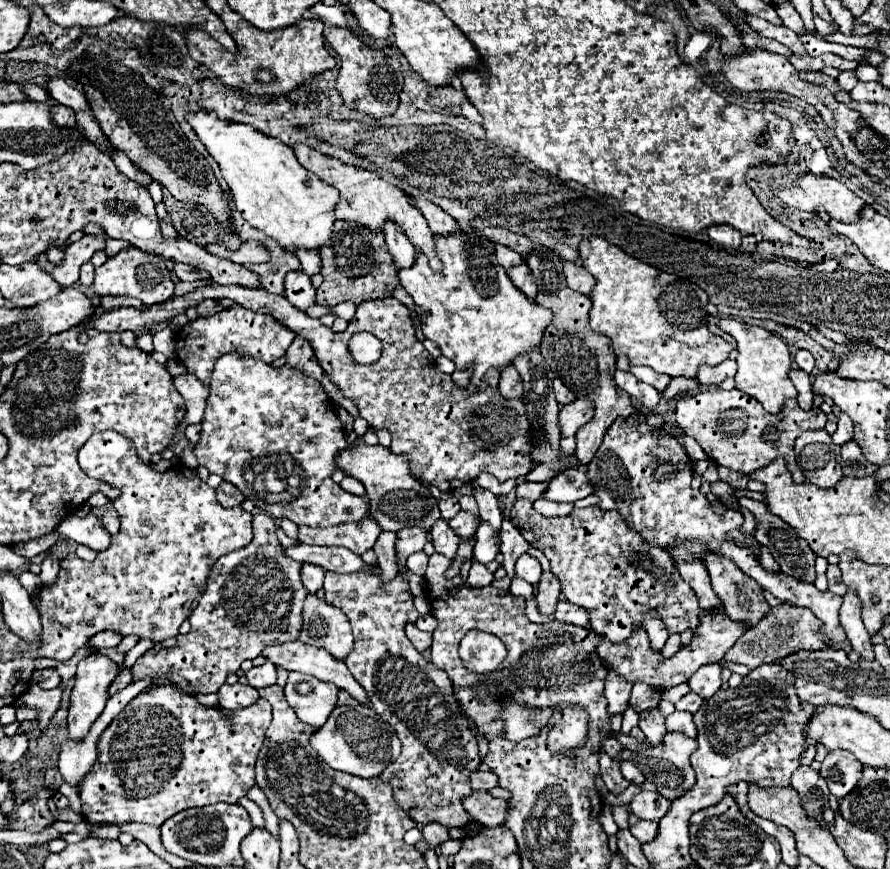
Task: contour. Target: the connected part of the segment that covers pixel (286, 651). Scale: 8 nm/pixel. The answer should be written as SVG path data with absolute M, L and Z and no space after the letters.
M289 641L265 647L261 655L273 665L283 667L287 671L301 671L315 675L321 681L329 681L339 689L345 689L361 705L369 707L365 689L351 677L347 665L335 657L329 657L325 649L315 649L311 645L303 645L301 641Z

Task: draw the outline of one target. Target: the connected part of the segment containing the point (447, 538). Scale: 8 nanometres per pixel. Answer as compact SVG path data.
M445 519L435 521L435 525L431 527L431 537L433 537L435 551L445 557L453 557L459 549L459 543L461 543L459 535L449 527L449 523Z

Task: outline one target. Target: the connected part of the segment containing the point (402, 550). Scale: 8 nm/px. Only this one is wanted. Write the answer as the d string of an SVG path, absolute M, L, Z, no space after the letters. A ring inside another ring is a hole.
M419 527L401 529L401 531L397 533L397 545L395 545L397 565L405 565L409 555L413 555L413 553L417 553L417 551L423 551L423 547L425 547L427 541L431 541L429 531L423 531L423 529L419 529Z

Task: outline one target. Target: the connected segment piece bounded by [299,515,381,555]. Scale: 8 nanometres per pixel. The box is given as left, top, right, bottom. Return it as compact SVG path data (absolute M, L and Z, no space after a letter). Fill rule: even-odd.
M367 515L363 521L351 521L333 527L299 527L299 541L309 545L339 545L347 547L355 555L363 555L367 549L373 549L381 529L375 517Z

